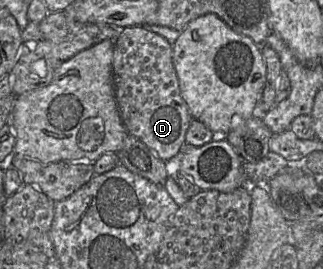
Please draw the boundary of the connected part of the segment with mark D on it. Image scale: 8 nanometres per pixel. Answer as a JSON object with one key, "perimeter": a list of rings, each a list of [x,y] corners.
{"perimeter":[[[141,26],[123,28],[114,40],[111,71],[116,104],[127,132],[141,140],[164,162],[176,156],[186,146],[185,134],[194,118],[180,94],[172,46],[162,36]]]}

